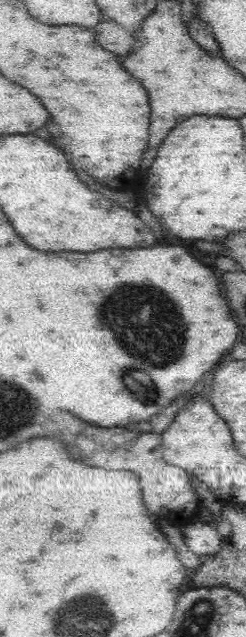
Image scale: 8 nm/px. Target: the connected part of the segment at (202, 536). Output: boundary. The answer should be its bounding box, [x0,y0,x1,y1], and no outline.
[182,521,223,558]

